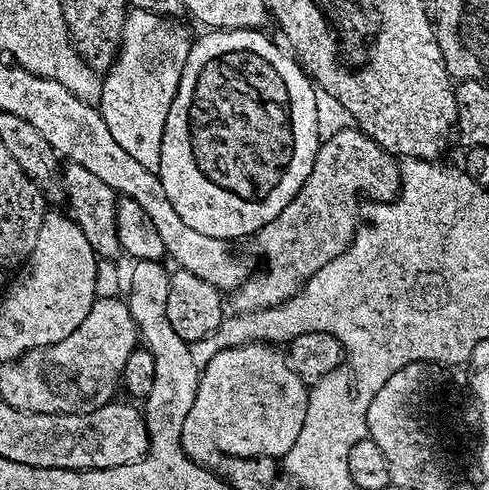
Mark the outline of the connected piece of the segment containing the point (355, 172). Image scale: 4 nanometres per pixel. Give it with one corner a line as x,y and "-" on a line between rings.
357,128
340,131
323,141
314,157
312,172
308,172
308,180
304,180
300,192
292,196
276,220
268,220
268,224
253,235
252,242
258,245
258,254
262,257
262,275
247,278
233,291
234,310
253,314
255,310
279,306
324,264
345,252
358,225
360,199
388,202
397,195
400,178
396,166
389,161
393,162

